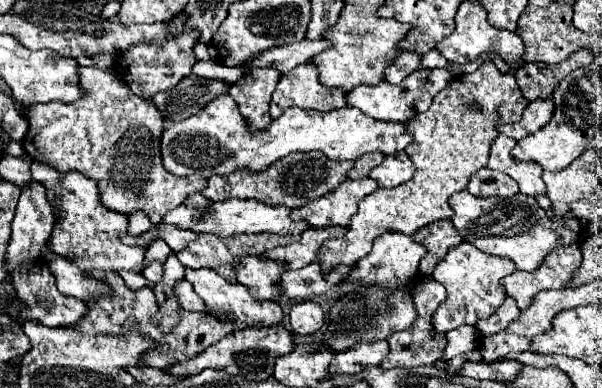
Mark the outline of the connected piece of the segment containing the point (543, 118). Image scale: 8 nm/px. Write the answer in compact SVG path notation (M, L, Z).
M535 100L535 102L529 102L529 106L525 108L525 114L523 114L523 118L519 122L499 126L497 130L501 134L505 134L505 136L521 140L525 136L535 134L545 124L549 124L549 120L553 116L553 110L555 110L553 100Z

